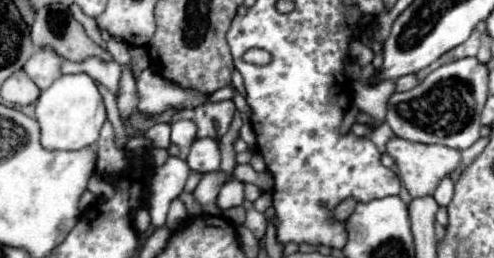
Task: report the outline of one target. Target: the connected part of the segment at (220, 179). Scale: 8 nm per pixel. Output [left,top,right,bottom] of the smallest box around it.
[194,170,228,216]

